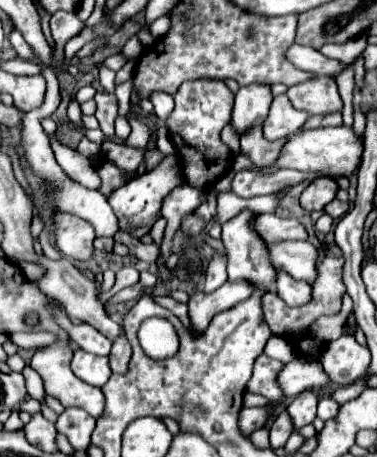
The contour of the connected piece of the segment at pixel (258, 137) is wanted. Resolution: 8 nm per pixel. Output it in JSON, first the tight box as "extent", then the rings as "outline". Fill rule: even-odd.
{"extent":[240,126,286,166],"outline":[[[252,126],[246,130],[240,138],[242,152],[252,158],[256,166],[270,166],[274,164],[274,158],[278,158],[278,150],[282,150],[282,142],[286,140],[266,140],[262,136],[262,126]]]}

